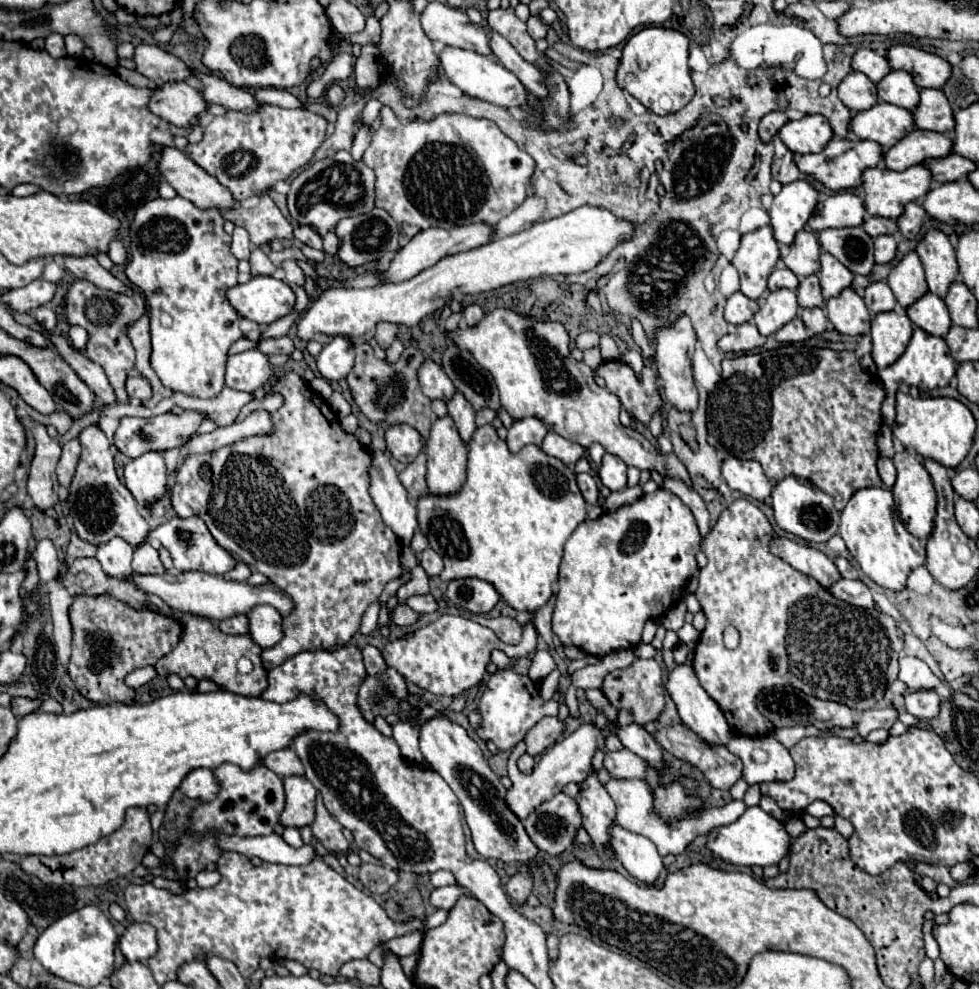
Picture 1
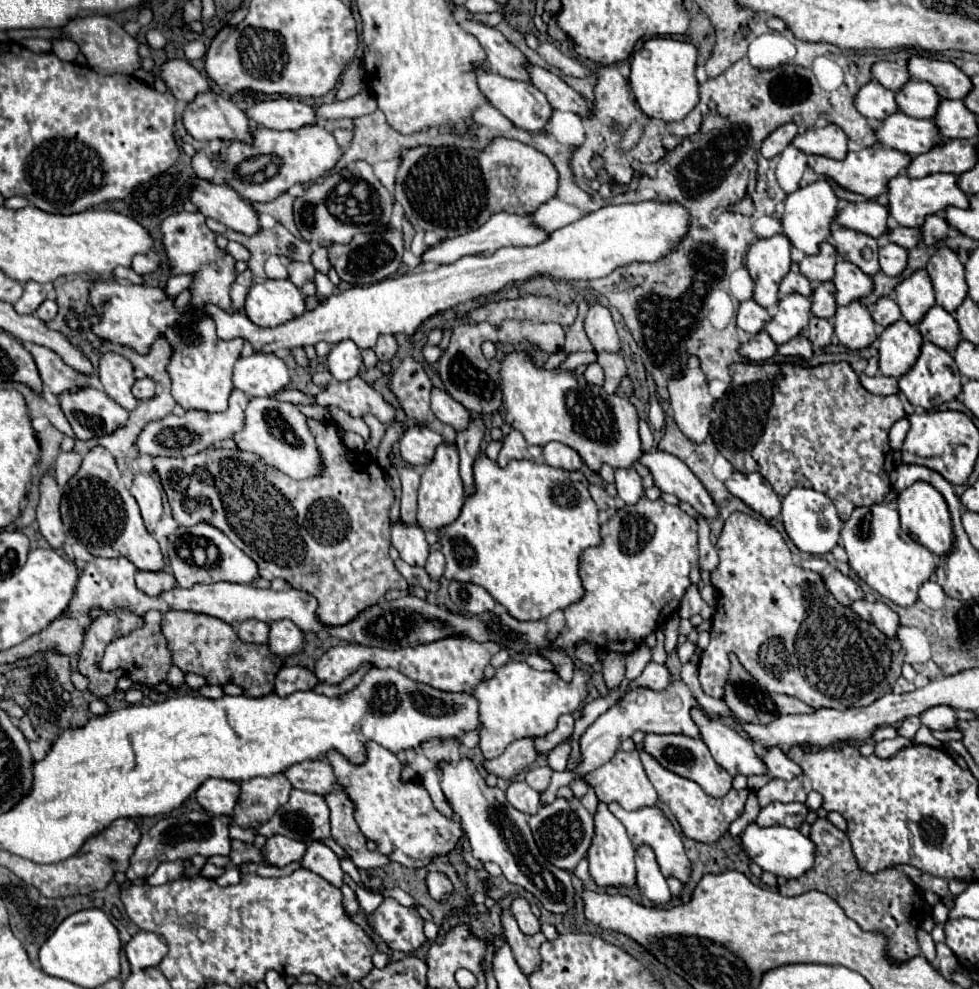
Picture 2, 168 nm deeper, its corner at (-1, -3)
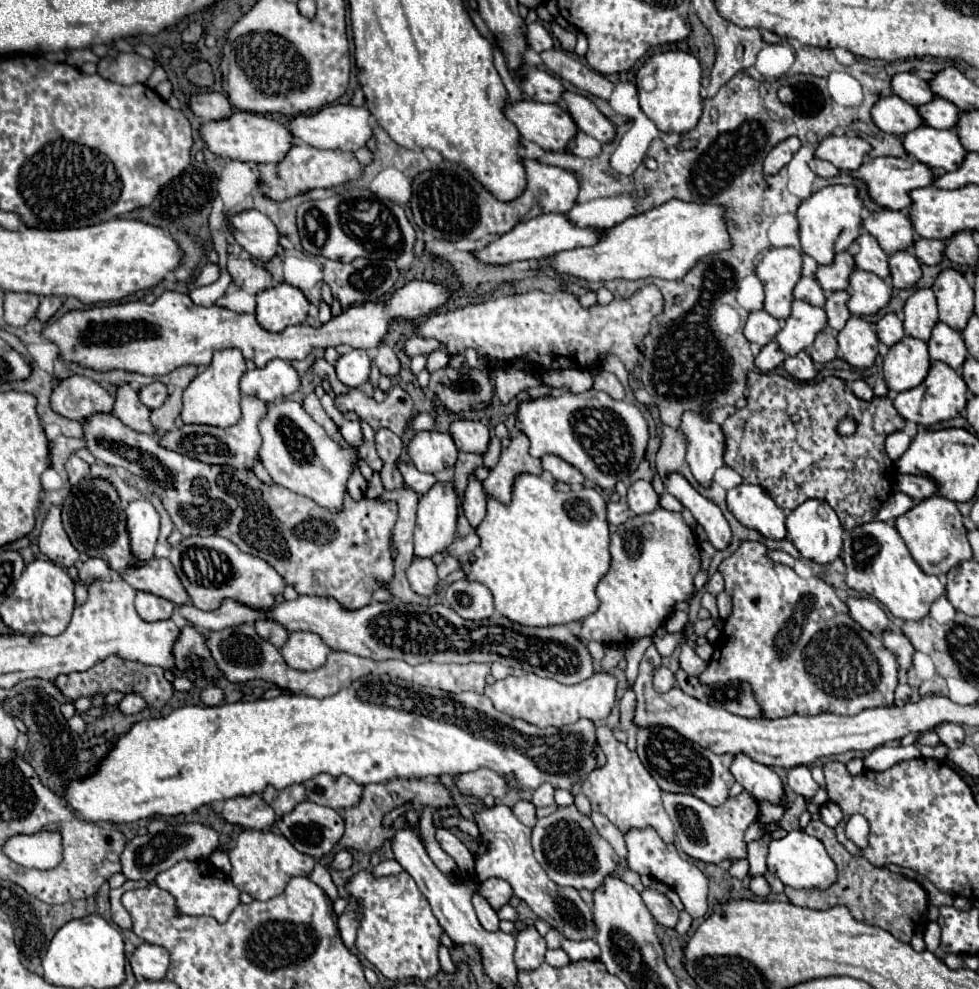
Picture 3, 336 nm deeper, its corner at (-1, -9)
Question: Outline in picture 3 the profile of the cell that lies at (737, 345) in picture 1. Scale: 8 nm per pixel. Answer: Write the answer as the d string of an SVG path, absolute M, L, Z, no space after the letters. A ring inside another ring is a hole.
M772 341L768 343L766 347L762 347L760 355L756 357L756 367L762 371L762 373L768 373L768 371L774 371L778 365L782 365L786 359L786 355L780 351L778 343Z

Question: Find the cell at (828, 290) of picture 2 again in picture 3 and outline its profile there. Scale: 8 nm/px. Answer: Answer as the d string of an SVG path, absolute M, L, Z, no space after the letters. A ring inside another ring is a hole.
M834 291L826 299L824 311L828 315L828 325L834 327L836 331L840 331L846 325L846 321L852 317L852 313L846 309L848 299L850 299L848 291Z

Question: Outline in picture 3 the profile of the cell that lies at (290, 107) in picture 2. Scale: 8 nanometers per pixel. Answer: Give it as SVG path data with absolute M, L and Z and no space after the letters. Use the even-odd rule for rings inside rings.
M328 105L320 109L316 115L300 115L290 121L288 129L292 135L312 147L318 149L342 149L342 151L358 151L366 147L366 141L372 137L370 127L370 111L366 107L354 107L354 105Z

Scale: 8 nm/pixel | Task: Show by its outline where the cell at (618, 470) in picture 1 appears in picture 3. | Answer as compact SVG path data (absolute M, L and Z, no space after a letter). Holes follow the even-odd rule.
M636 481L628 489L628 505L636 515L652 513L658 507L660 495L652 489L648 481Z

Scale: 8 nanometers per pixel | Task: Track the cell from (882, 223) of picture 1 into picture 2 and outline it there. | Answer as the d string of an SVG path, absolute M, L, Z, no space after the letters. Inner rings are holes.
M890 225L886 235L892 243L896 243L904 249L912 249L920 241L920 229L910 229L910 227L902 227L902 225Z

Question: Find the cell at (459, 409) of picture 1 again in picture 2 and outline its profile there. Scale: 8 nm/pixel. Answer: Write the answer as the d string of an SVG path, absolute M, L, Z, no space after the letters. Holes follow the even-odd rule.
M472 417L464 431L458 431L456 445L460 451L460 477L464 481L466 493L474 491L474 477L472 477L472 463L480 453L480 441L484 437L484 421L480 417Z

